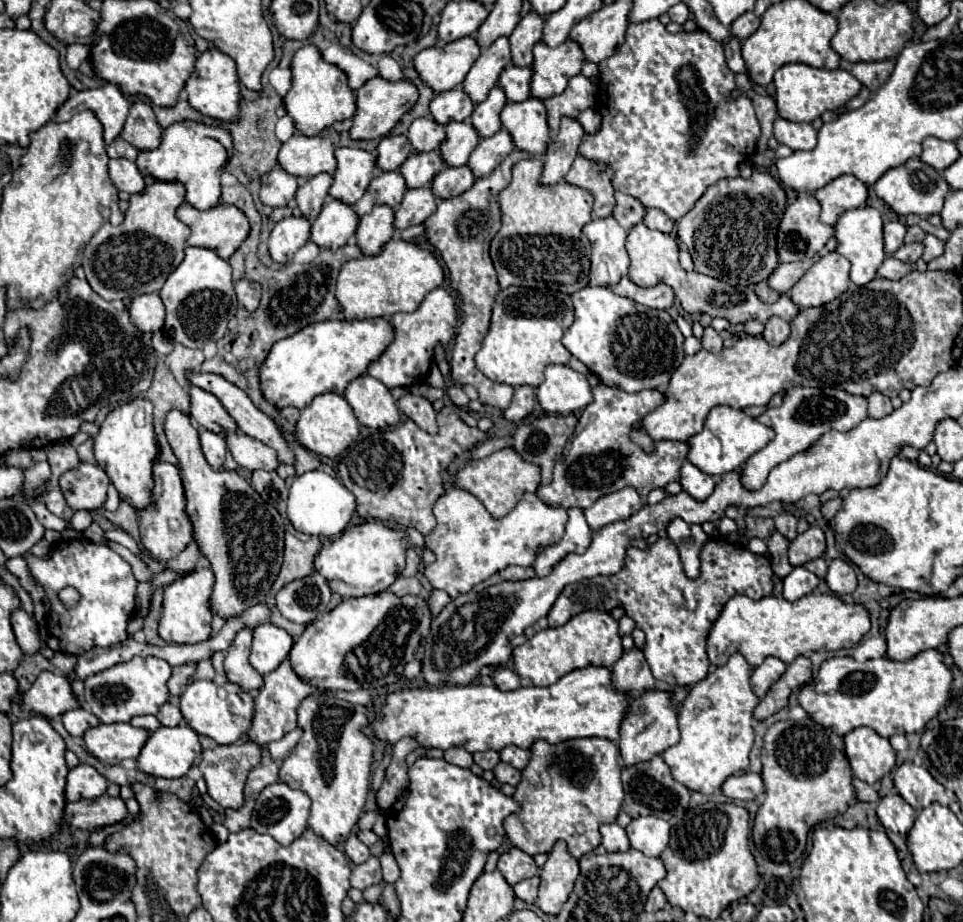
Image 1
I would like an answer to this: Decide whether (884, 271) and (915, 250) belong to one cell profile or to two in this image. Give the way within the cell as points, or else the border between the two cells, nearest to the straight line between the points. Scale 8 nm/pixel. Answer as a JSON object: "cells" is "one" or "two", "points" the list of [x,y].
{"cells":"two","points":[[891,255],[896,257],[896,259],[899,259],[900,261],[914,264]]}

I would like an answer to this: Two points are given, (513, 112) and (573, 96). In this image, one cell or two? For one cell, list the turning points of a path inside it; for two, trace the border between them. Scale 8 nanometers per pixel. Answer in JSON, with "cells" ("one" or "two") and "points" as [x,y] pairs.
{"cells":"two","points":[[544,102],[544,107],[546,108],[548,127],[550,128],[552,135]]}

